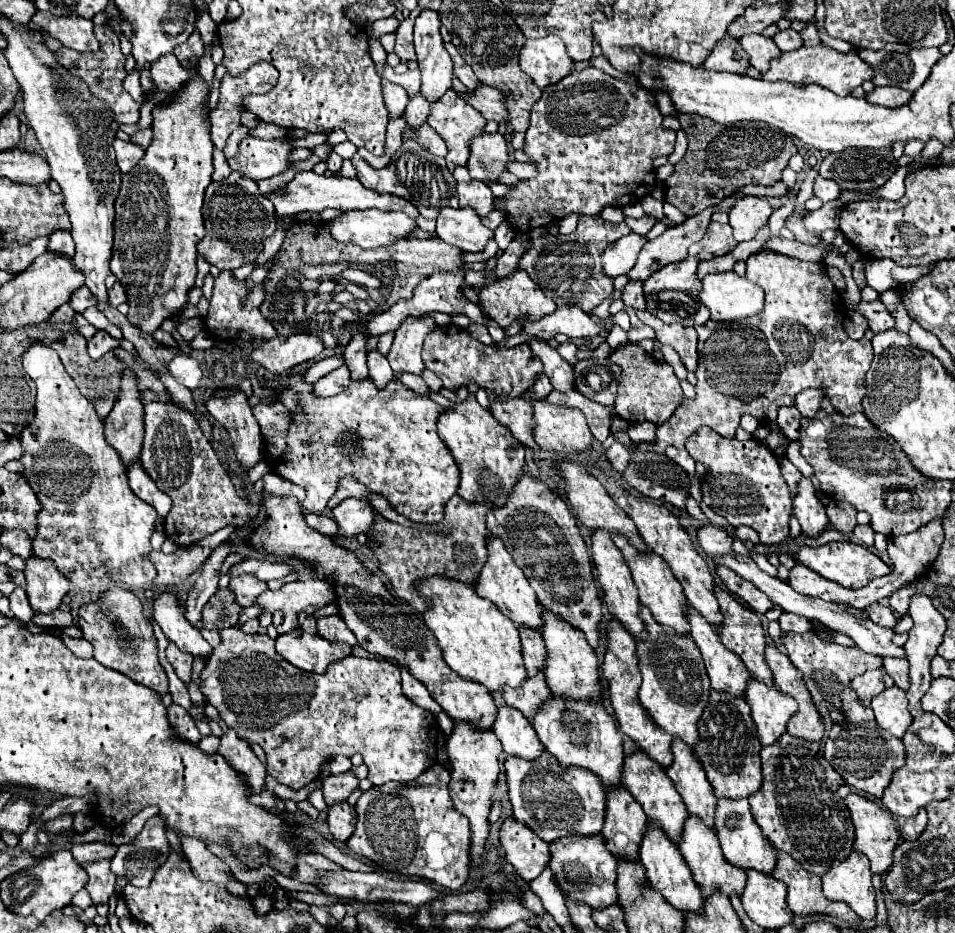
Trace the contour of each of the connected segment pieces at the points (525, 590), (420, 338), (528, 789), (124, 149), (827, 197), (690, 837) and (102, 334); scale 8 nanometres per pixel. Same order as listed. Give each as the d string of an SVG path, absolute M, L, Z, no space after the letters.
M489 537L487 541L487 549L489 549L489 561L483 567L479 581L475 583L475 591L479 597L489 599L497 605L497 609L507 615L515 627L525 627L525 629L533 629L533 631L541 631L543 627L543 607L537 601L537 595L533 591L533 587L529 585L529 581L525 579L523 571L513 563L511 555L505 551L501 539L493 539Z
M409 317L401 323L401 327L395 331L395 341L391 347L391 353L387 355L389 365L393 369L393 379L401 373L413 373L421 375L425 365L421 359L421 349L425 337L437 327L437 323L431 317Z
M543 751L535 761L507 757L507 787L517 821L533 829L543 841L551 843L571 835L599 835L605 821L605 791L591 771L577 767L563 769L553 755Z
M115 139L113 147L117 153L117 167L121 169L123 175L129 173L145 153L139 145L133 145L131 141L121 141L121 139Z
M817 177L817 181L815 181L815 197L819 197L823 203L837 199L839 193L841 193L841 189L839 189L837 183L833 183L831 179Z
M689 817L685 821L685 831L683 831L683 837L679 841L679 853L683 855L685 863L689 865L691 869L691 875L693 879L697 881L697 885L701 887L703 895L705 897L711 897L715 891L731 897L731 895L739 895L741 897L741 891L745 889L745 883L747 883L747 873L743 869L737 869L737 867L731 867L723 853L721 853L721 847L717 843L717 833L709 827L705 827L705 823L697 817Z
M97 331L89 343L87 343L87 349L89 349L89 355L93 359L101 359L107 351L111 351L113 347L117 347L119 341L115 341L107 331Z

